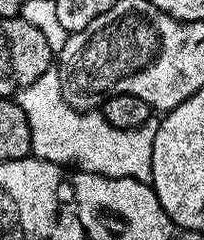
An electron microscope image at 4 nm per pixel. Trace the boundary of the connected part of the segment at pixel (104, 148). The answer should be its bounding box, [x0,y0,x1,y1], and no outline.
[17,70,158,182]

